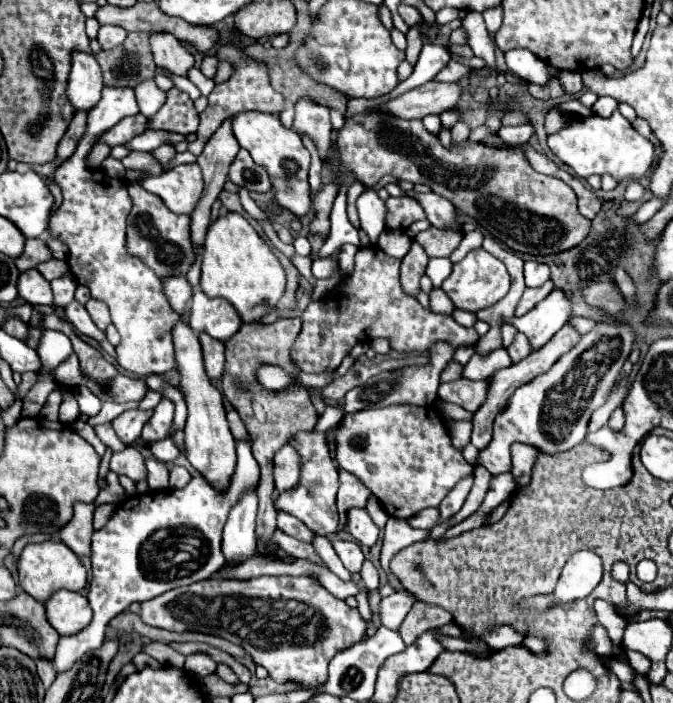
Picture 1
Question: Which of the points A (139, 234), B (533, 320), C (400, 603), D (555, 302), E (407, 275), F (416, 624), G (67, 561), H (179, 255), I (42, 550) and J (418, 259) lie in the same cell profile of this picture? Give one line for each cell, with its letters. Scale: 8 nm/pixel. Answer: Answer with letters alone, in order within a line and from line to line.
A H
B D
C
E J
F
G I

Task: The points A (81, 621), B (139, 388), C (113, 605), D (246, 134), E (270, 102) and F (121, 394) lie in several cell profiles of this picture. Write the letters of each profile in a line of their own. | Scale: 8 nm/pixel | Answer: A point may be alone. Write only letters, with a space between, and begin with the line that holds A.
A
B F
C
D
E

